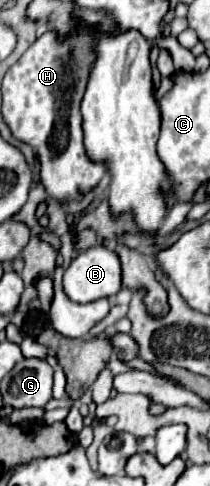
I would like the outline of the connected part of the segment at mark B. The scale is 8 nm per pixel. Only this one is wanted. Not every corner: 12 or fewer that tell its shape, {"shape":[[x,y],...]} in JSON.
{"shape":[[103,245],[81,251],[63,273],[75,303],[119,289],[119,257]]}

